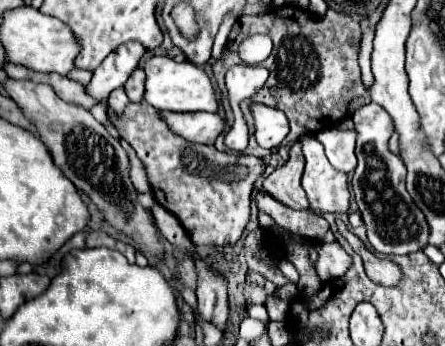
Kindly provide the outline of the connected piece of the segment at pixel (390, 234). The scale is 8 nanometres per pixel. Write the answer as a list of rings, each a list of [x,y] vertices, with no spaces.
[[[377,104],[361,106],[353,114],[355,130],[357,130],[357,148],[355,154],[359,164],[353,174],[353,194],[367,226],[367,238],[371,246],[381,254],[409,254],[427,246],[429,226],[425,224],[425,216],[413,204],[409,192],[405,190],[407,168],[399,156],[395,156],[387,142],[395,132],[393,118]]]

